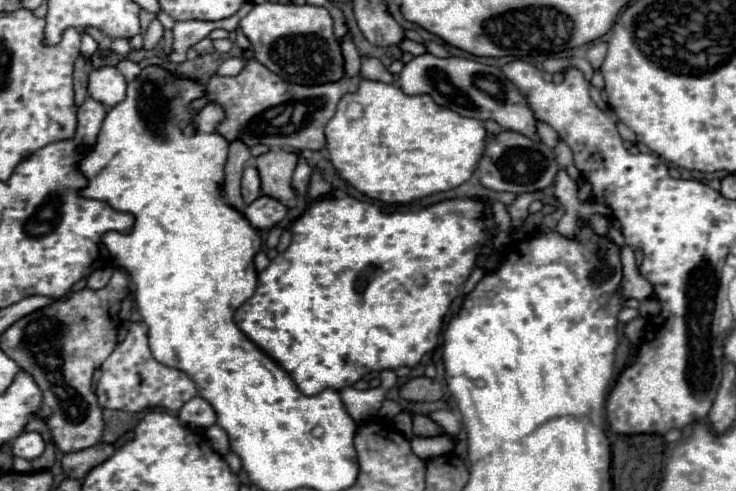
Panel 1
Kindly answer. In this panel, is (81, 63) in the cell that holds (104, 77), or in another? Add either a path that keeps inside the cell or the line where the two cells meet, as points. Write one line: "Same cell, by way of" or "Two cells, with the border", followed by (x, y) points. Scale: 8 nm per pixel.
Two cells, with the border (89, 98), (87, 86), (90, 73), (93, 71), (93, 69)

